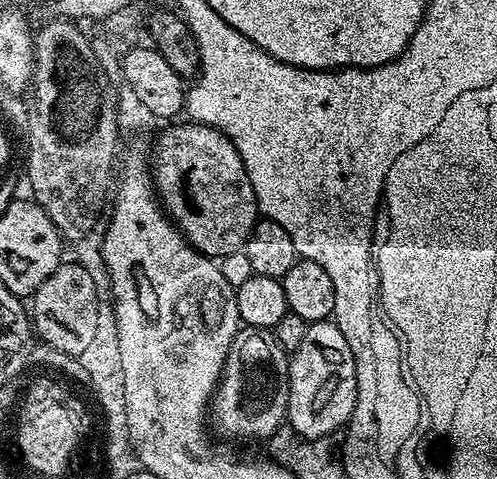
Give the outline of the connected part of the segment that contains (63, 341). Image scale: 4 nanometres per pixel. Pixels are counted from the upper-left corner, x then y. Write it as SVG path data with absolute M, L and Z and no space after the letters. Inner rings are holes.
M63 261L59 267L38 286L30 297L30 324L41 336L40 340L67 356L78 358L93 335L98 321L100 297L91 272L76 262Z

